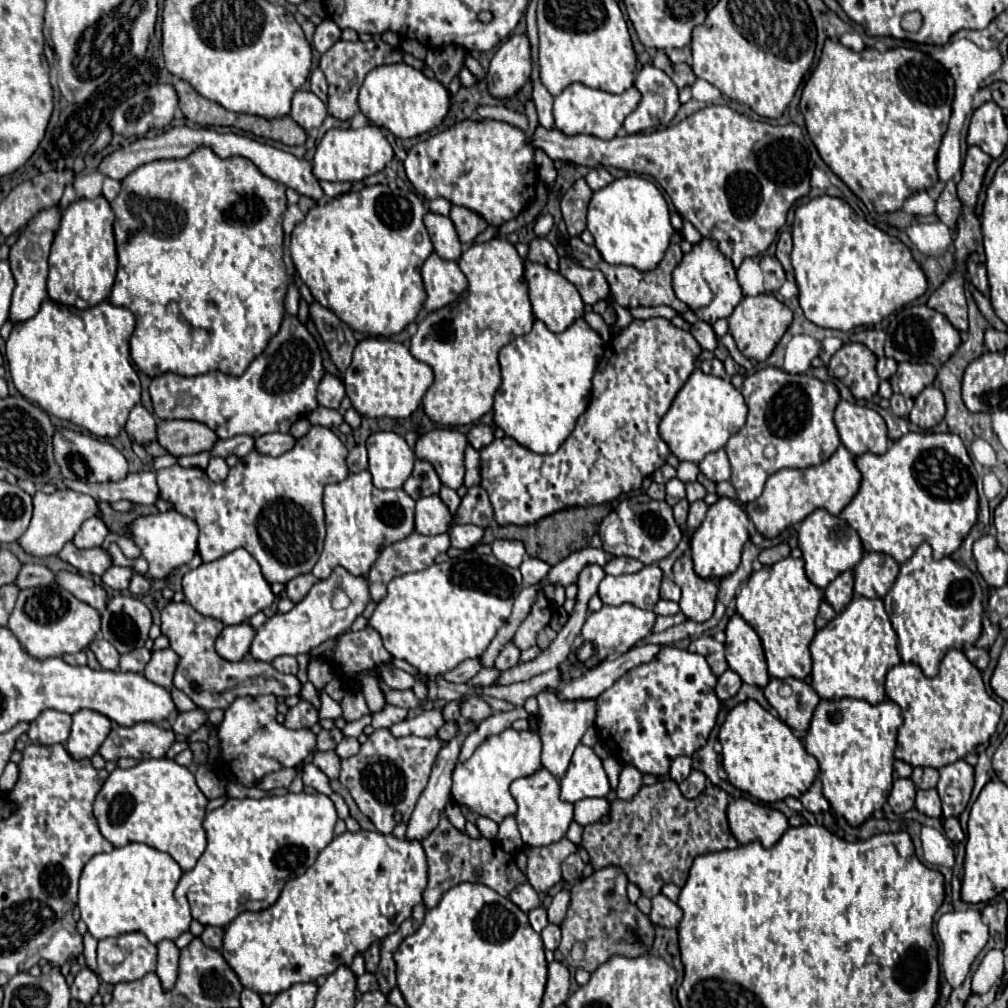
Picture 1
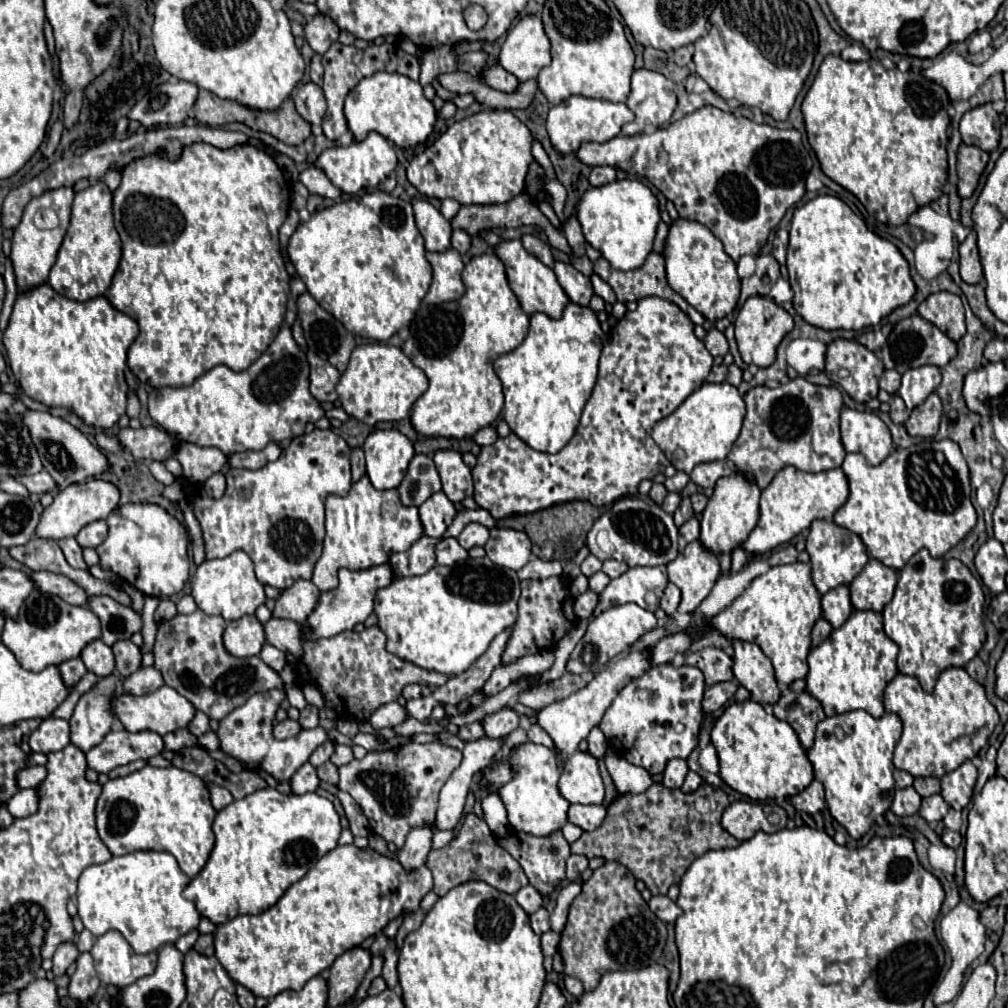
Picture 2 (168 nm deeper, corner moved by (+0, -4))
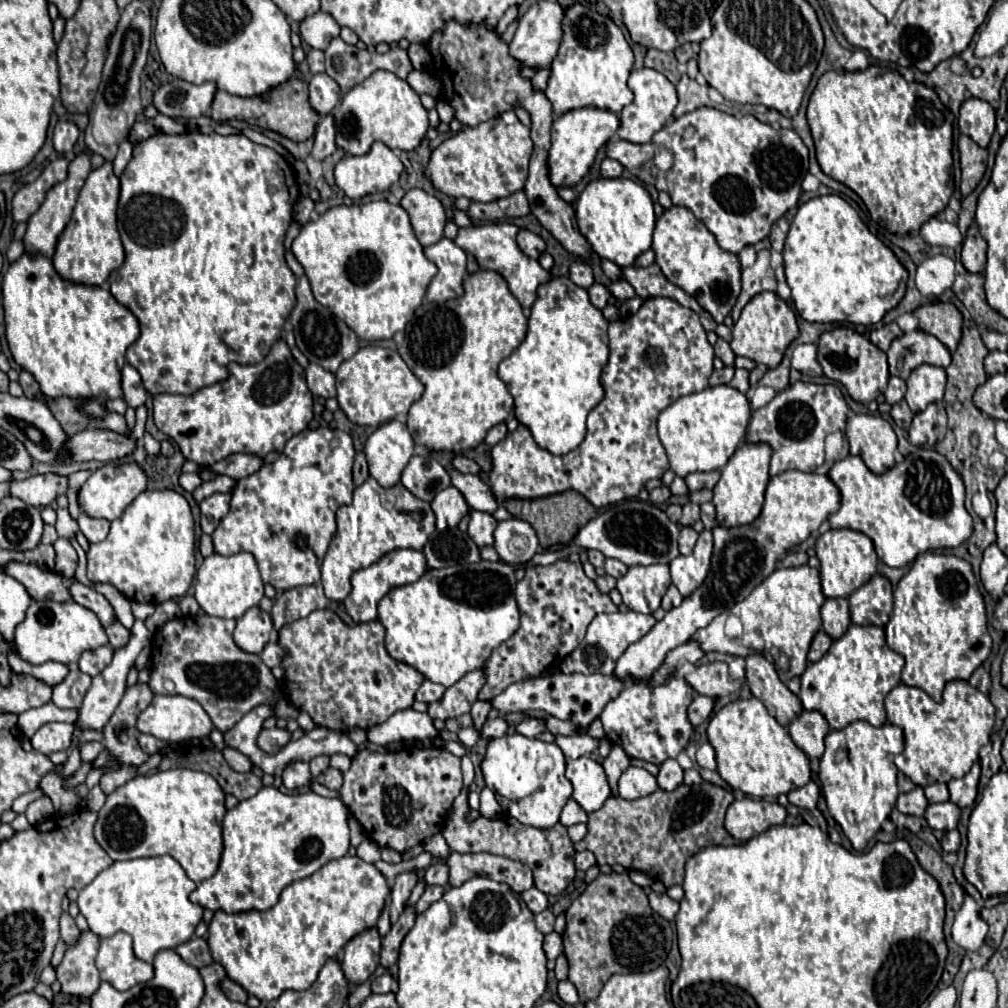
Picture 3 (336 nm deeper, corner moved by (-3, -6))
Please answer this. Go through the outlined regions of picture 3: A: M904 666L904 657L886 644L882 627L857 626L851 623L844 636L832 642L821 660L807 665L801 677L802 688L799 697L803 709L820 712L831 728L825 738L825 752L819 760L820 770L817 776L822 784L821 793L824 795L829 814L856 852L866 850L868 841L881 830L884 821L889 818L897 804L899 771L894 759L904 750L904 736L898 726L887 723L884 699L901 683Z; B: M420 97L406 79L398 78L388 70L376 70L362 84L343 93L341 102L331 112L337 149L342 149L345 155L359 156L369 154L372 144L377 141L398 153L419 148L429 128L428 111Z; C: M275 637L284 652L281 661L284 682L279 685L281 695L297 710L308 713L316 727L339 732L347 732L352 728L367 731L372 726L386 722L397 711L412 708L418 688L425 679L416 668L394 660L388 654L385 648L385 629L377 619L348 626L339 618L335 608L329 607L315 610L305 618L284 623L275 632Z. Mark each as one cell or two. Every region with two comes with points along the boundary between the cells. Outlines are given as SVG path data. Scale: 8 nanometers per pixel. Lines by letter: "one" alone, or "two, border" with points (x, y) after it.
A: two, border (886, 723), (875, 726), (865, 720), (857, 719), (840, 729), (831, 730)
B: one
C: one

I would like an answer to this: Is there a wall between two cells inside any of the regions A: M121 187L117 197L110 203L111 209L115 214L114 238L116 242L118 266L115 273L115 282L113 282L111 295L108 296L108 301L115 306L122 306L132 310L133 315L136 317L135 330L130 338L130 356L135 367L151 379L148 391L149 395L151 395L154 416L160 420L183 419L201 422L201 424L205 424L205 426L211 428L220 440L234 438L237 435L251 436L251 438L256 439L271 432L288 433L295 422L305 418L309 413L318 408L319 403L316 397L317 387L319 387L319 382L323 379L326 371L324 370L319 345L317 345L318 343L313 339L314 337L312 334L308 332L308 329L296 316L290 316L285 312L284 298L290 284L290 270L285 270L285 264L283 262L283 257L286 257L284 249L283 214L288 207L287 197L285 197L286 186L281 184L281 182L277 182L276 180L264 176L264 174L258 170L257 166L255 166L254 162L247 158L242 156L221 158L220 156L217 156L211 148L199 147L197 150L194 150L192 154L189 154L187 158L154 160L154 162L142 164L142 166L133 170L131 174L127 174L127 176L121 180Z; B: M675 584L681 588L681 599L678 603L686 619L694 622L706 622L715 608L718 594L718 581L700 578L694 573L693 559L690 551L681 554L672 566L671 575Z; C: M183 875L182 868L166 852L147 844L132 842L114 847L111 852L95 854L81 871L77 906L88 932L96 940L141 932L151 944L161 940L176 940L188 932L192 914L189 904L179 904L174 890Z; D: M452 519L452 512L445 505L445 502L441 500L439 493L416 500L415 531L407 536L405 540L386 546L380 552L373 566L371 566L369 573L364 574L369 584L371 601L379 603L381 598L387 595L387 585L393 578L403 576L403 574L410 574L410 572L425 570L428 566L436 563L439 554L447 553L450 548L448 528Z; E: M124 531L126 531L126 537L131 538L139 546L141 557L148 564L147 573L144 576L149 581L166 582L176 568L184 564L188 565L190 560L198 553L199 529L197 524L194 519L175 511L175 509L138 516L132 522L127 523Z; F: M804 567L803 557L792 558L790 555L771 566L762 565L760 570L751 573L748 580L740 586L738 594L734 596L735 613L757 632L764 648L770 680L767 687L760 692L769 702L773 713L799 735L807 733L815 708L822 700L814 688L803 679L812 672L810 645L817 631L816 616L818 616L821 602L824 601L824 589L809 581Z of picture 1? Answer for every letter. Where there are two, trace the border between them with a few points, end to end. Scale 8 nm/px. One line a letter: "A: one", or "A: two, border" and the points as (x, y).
A: two, border (286, 314), (278, 330), (240, 375), (218, 369), (191, 376), (167, 371), (151, 379)
B: one
C: one
D: two, border (415, 531), (425, 535), (447, 532)
E: one
F: two, border (770, 677), (781, 678), (789, 676), (802, 680)

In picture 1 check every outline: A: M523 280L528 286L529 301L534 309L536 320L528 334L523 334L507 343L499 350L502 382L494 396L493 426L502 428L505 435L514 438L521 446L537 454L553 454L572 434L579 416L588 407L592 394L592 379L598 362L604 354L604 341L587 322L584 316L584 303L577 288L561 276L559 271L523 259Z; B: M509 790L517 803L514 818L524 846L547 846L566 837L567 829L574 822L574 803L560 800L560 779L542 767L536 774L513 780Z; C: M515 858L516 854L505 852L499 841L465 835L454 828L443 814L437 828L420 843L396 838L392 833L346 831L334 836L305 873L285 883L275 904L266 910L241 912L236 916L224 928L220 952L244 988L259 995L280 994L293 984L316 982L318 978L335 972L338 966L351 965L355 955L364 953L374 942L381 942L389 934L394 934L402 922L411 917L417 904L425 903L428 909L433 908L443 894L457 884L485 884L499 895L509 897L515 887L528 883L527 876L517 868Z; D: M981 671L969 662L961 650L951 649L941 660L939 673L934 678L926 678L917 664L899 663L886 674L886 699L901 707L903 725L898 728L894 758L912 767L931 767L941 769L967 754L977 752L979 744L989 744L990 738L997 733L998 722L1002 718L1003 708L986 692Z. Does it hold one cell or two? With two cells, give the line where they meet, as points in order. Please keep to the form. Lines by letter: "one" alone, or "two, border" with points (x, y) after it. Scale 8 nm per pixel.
A: two, border (582, 317), (578, 317), (564, 330), (557, 332), (552, 331), (540, 319), (536, 319)
B: one
C: two, border (420, 843), (427, 865), (427, 883), (422, 893), (422, 902)
D: one

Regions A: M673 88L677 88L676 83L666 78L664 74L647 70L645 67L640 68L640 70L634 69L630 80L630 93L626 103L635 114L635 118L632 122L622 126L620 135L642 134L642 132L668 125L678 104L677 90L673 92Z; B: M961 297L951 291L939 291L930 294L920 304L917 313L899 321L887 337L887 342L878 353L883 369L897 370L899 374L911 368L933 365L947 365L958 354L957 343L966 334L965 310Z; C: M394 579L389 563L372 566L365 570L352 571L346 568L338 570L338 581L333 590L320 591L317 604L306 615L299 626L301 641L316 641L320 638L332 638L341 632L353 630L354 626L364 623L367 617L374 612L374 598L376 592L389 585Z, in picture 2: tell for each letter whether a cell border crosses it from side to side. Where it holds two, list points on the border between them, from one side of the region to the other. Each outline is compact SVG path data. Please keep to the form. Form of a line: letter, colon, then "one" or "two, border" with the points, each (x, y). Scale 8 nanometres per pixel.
A: one
B: two, border (916, 314), (918, 313), (934, 323), (955, 343)
C: one

